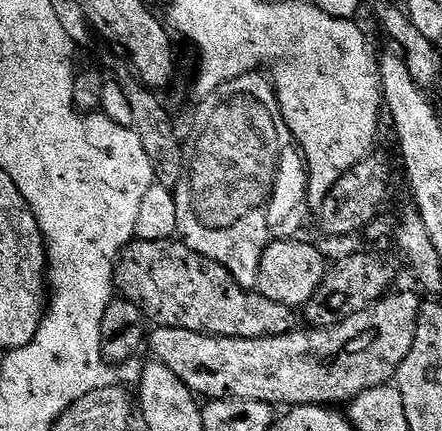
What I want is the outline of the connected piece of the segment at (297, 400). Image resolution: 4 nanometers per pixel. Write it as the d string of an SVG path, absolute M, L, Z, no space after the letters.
M398 291L364 308L360 313L352 313L344 322L331 327L295 329L283 335L272 337L216 337L204 333L192 333L188 329L172 329L155 326L148 335L148 351L157 362L168 365L184 385L203 400L251 399L271 405L286 403L287 408L309 407L311 405L346 405L360 393L368 389L385 387L397 376L408 349L416 337L418 311L423 300L417 299L410 291Z

